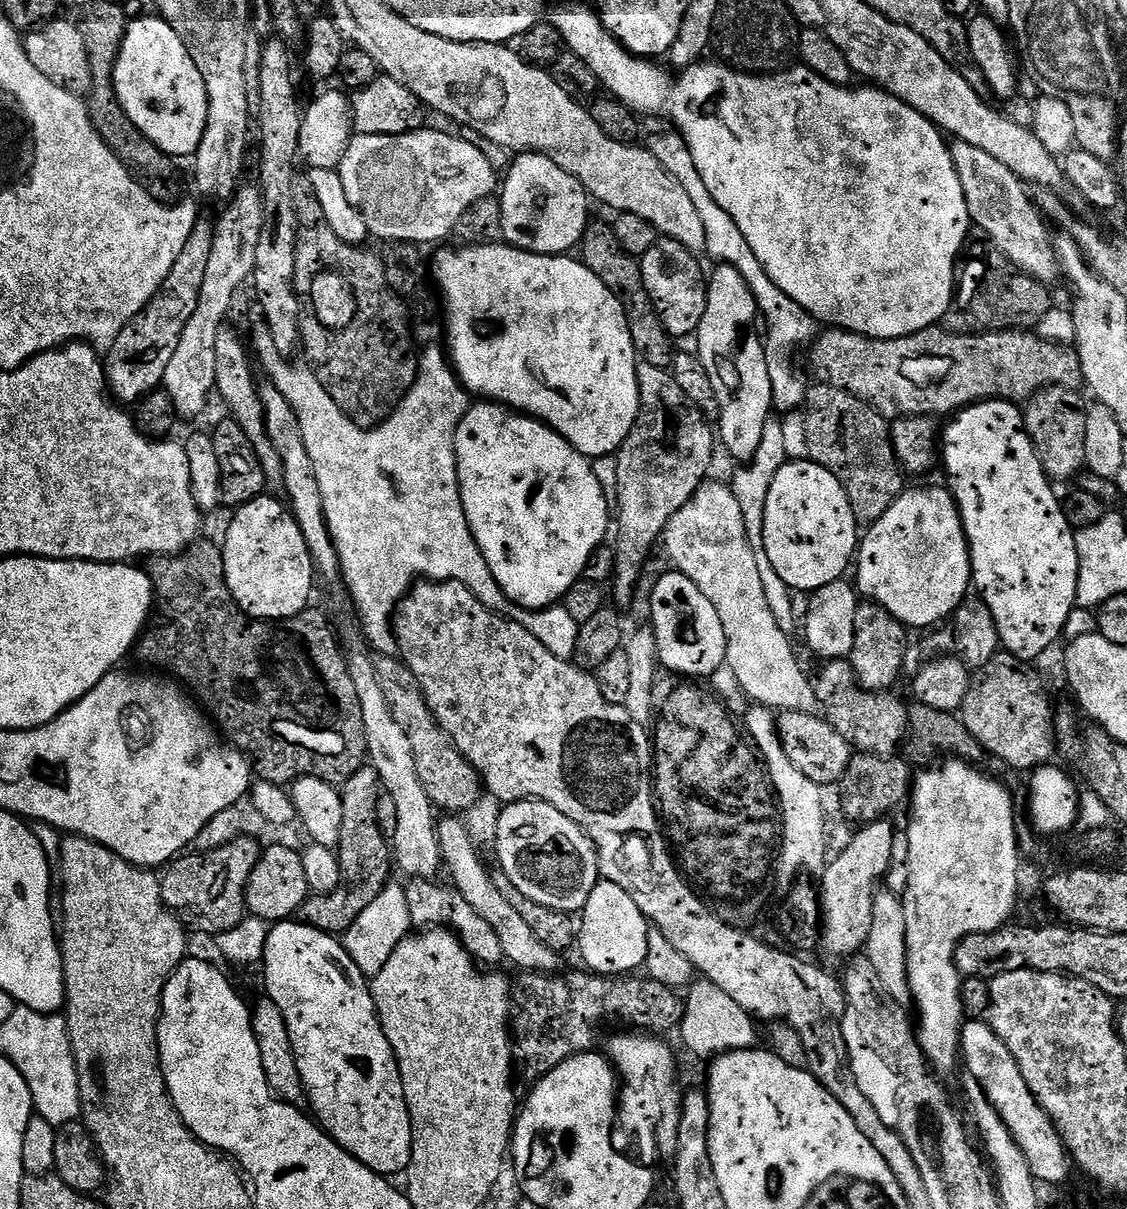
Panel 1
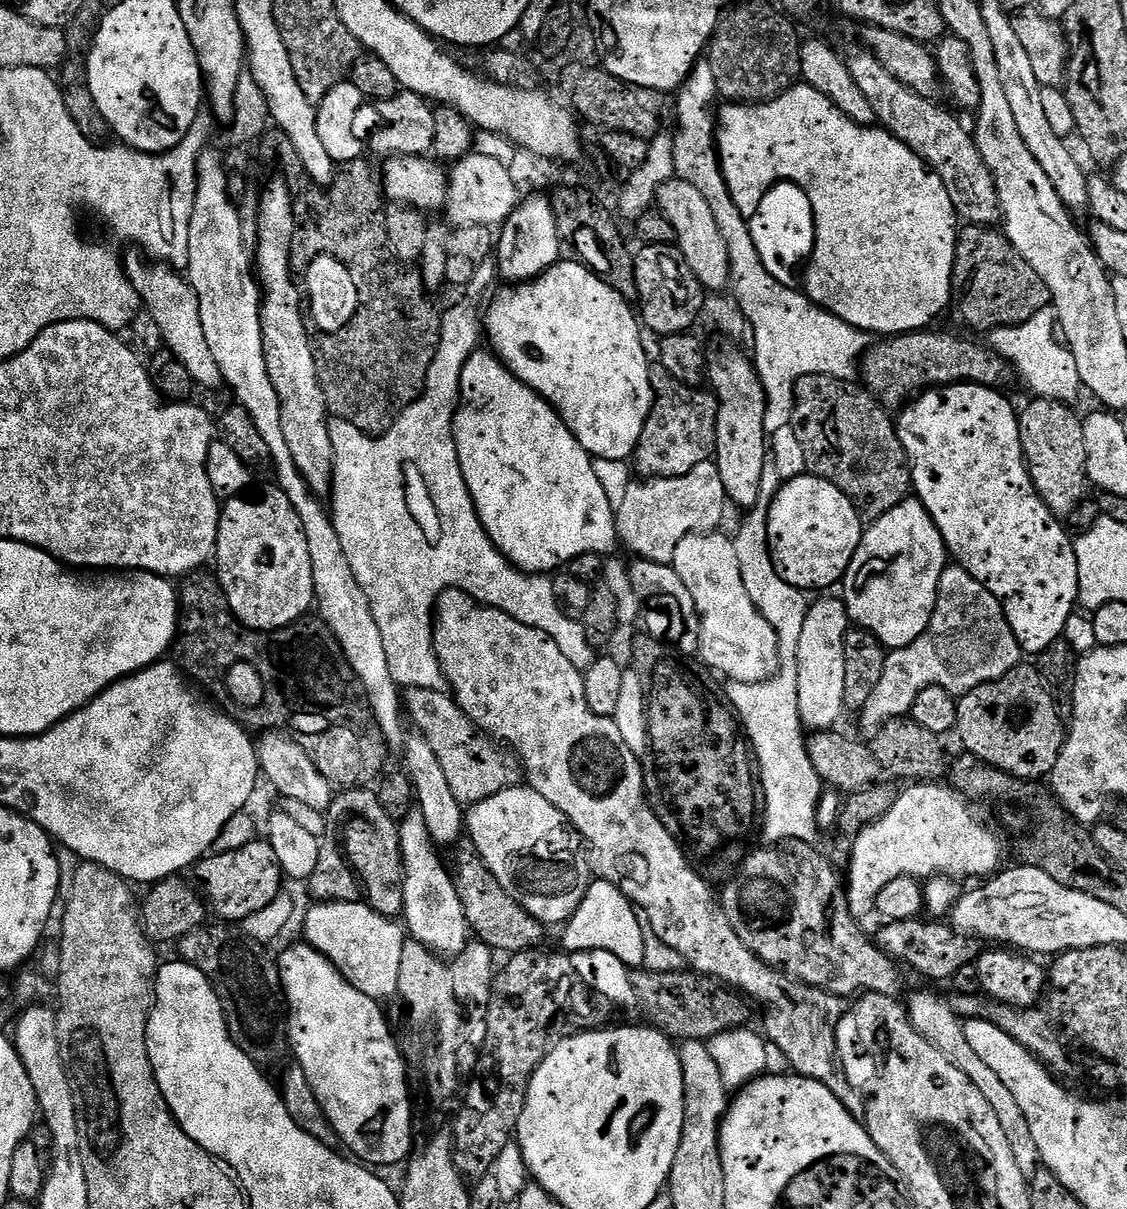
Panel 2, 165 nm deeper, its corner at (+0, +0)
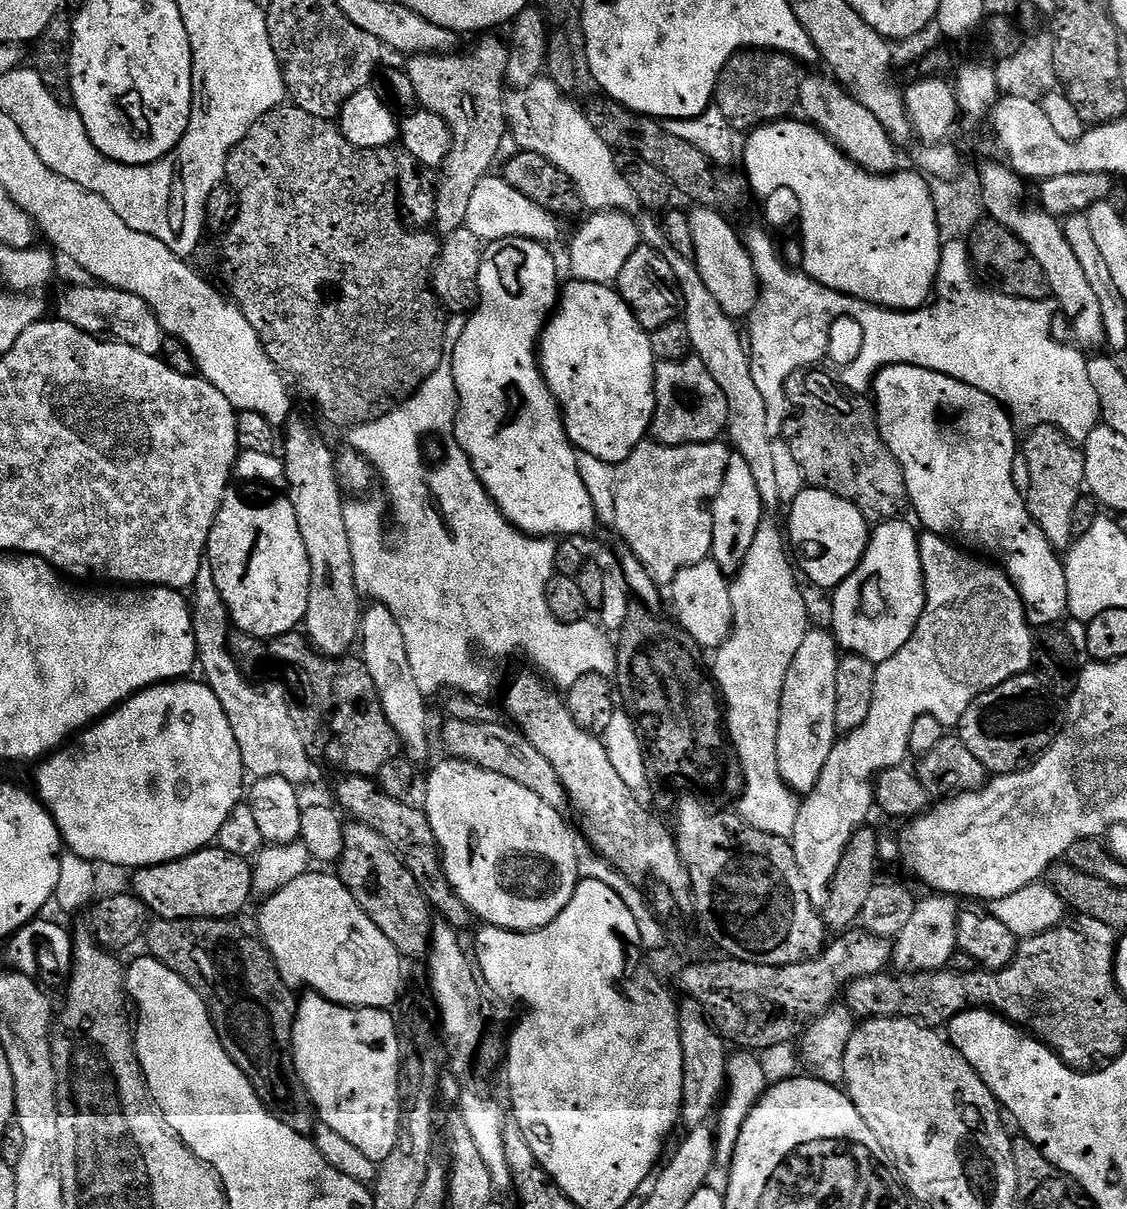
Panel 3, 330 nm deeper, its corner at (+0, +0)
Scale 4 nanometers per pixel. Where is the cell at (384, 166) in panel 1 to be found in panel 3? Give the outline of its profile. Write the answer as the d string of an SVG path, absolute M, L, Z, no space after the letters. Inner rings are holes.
M489 174L482 178L482 182L478 182L478 187L470 197L470 211L466 213L467 228L485 242L513 236L536 240L539 244L548 246L551 245L551 240L559 238L560 224L561 221L552 213L530 202L530 198L518 194L518 190L507 184L500 174Z

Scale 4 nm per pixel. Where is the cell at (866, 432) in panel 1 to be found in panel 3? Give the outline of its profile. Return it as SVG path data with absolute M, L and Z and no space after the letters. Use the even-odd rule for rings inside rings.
M801 370L789 378L784 387L790 415L784 423L782 439L788 444L798 462L805 481L813 488L821 488L846 502L863 514L869 525L884 524L905 515L910 508L906 478L898 458L886 446L876 421L876 410L871 399L863 400L855 391L839 388L820 370Z

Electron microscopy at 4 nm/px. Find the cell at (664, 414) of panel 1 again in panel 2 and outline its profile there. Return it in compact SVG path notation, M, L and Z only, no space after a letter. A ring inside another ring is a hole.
M656 362L651 365L651 369L652 409L646 418L646 426L642 426L642 438L638 438L634 453L635 475L661 480L690 474L694 466L713 459L719 403L711 391L704 392L703 387L691 388L678 382L678 378L674 378L666 366Z

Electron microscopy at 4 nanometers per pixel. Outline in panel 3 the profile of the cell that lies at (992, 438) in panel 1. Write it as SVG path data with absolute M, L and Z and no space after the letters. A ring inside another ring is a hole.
M909 364L881 368L874 377L875 388L874 407L880 433L902 466L911 511L916 511L923 527L965 549L980 547L985 557L1002 566L1028 609L1029 624L1041 630L1063 621L1068 612L1064 561L1034 522L1025 493L1021 485L1016 485L1012 463L1018 460L1018 436L1016 440L1017 429L1008 411L990 394L982 394L982 390L966 382Z

